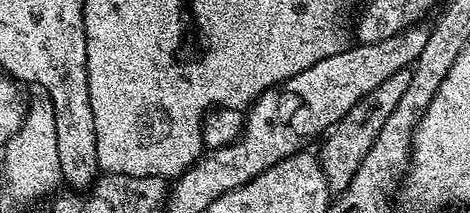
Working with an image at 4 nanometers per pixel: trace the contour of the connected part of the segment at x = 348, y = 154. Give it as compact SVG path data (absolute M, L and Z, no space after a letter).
M410 68L397 71L397 75L389 75L389 79L381 83L381 87L373 87L373 91L369 91L365 99L358 101L322 138L323 146L320 147L319 154L317 153L317 160L327 177L327 187L332 194L341 194L349 187L350 180L357 174L362 160L380 135L381 127L385 126L386 119L397 108L401 95L408 90L411 76Z

